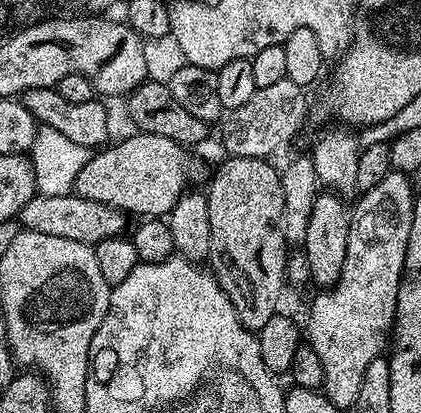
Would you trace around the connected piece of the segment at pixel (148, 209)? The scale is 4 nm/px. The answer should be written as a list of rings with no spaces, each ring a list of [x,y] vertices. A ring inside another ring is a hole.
[[[140,130],[132,133],[126,140],[118,142],[114,148],[102,147],[89,157],[87,166],[79,170],[75,185],[76,195],[89,198],[91,202],[103,202],[103,206],[117,208],[123,213],[132,214],[137,218],[165,218],[179,202],[182,192],[190,187],[189,179],[193,176],[193,160],[189,157],[188,147],[176,144],[171,138],[163,138],[163,134],[147,134]]]

